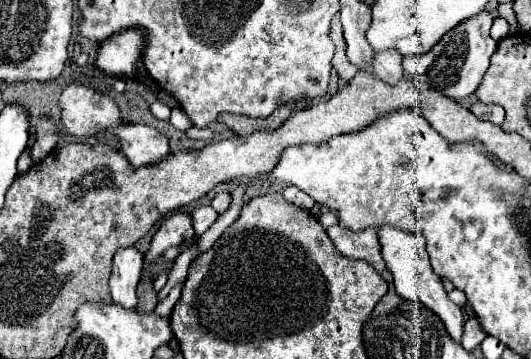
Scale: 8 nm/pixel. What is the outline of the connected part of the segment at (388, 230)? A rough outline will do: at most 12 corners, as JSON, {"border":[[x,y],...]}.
{"border":[[378,227],[398,295],[462,339],[462,309],[432,271],[424,235]]}

